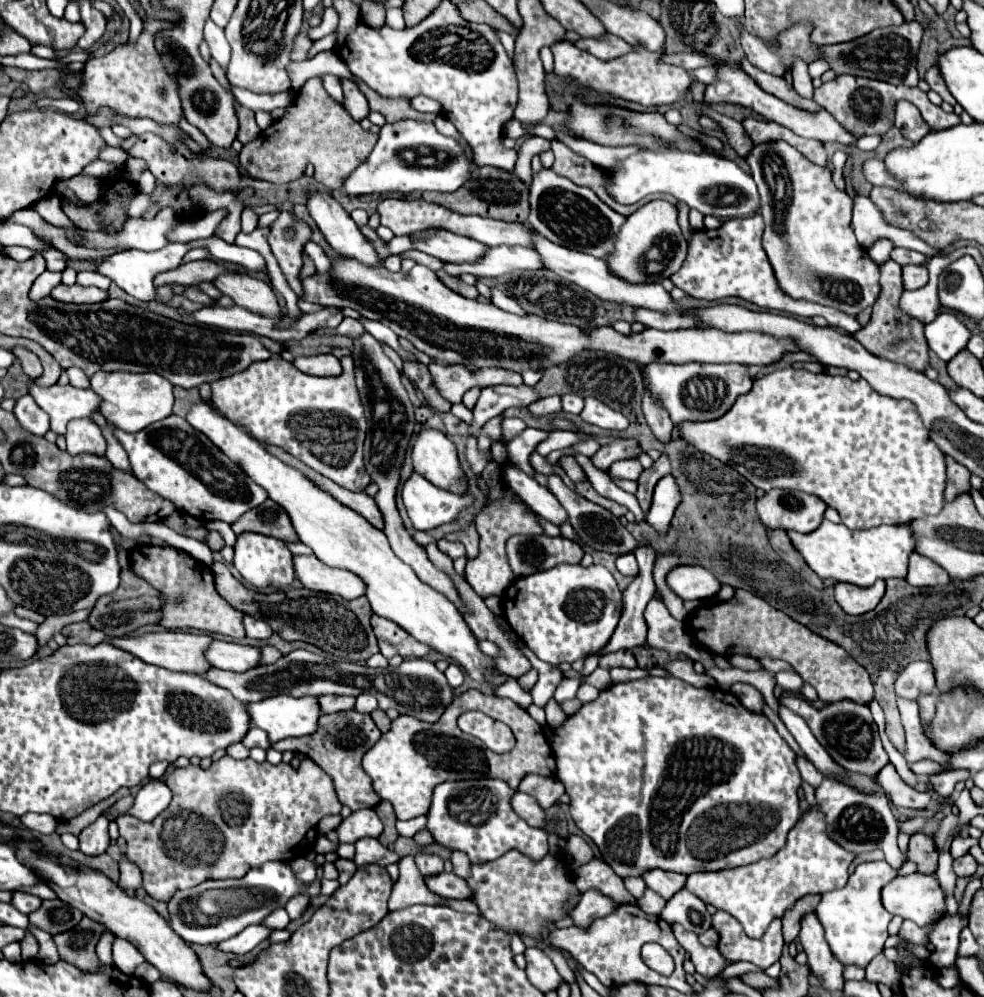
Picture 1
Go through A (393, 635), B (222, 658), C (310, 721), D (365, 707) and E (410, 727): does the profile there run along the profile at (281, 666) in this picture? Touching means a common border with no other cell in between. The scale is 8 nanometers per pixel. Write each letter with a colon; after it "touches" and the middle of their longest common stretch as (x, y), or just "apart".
A: touches (414, 658)
B: touches (233, 671)
C: touches (283, 694)
D: touches (371, 695)
E: touches (428, 721)

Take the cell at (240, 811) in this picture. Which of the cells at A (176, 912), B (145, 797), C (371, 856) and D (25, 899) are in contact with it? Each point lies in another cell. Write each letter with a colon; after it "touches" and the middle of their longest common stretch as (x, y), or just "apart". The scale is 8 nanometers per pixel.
A: touches (228, 877)
B: touches (158, 813)
C: apart
D: apart

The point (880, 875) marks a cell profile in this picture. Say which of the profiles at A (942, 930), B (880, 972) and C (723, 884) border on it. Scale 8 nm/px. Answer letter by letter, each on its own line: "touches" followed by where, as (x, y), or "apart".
A: apart
B: touches (873, 958)
C: touches (837, 888)

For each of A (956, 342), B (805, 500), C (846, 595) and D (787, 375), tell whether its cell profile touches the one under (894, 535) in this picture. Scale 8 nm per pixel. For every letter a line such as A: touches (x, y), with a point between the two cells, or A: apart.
A: apart
B: touches (806, 533)
C: touches (859, 586)
D: touches (872, 527)

